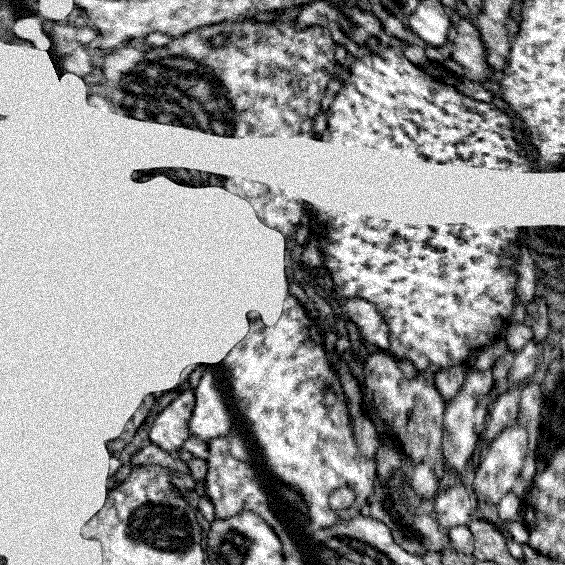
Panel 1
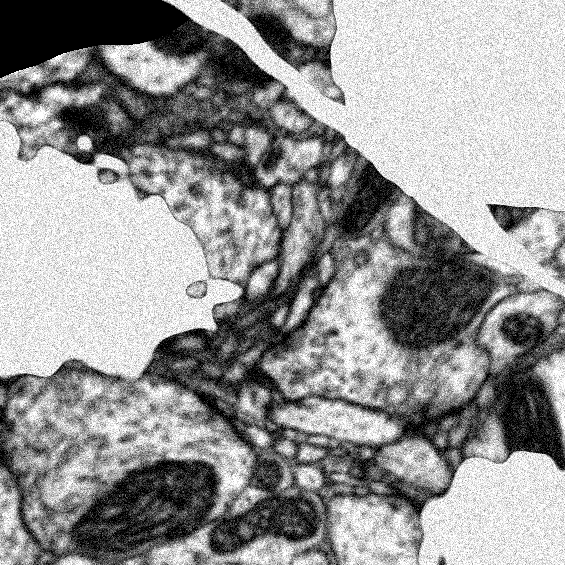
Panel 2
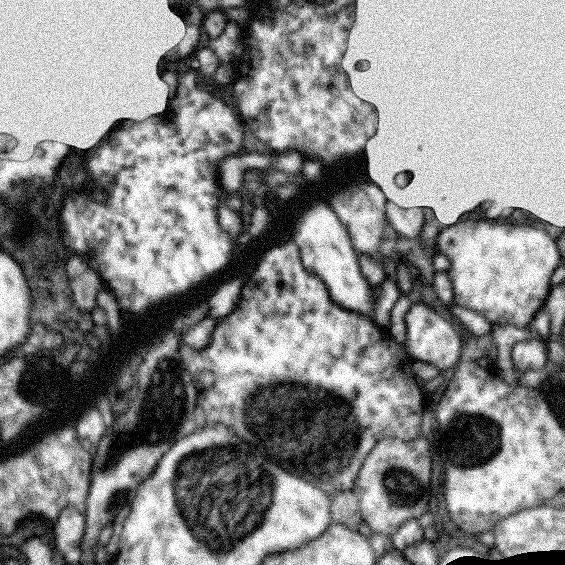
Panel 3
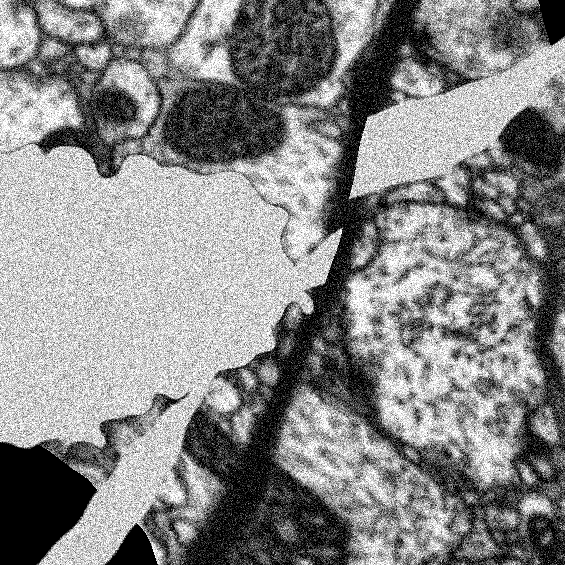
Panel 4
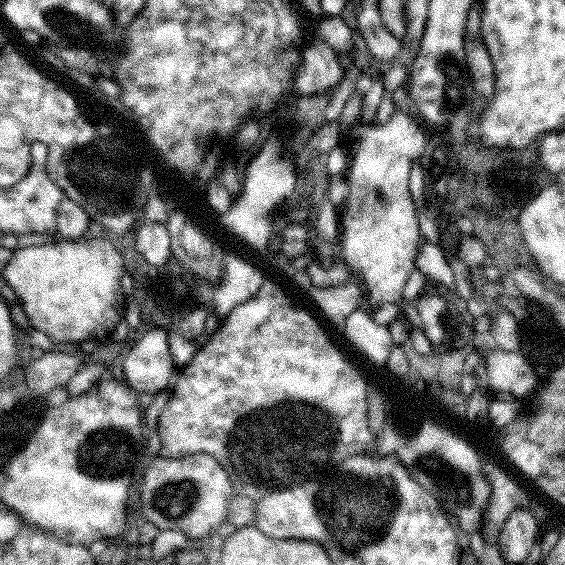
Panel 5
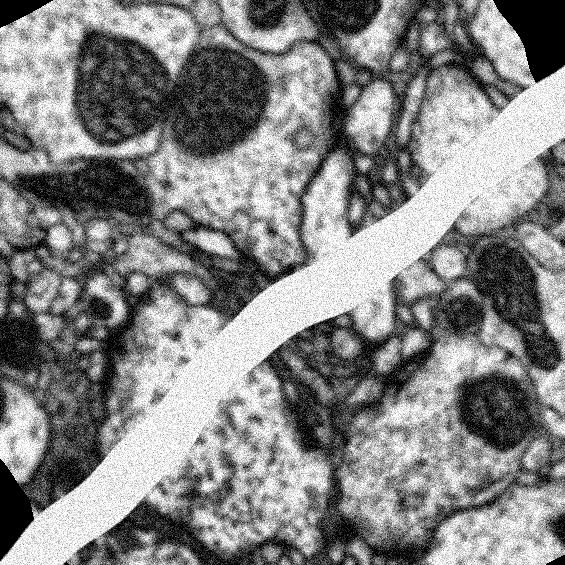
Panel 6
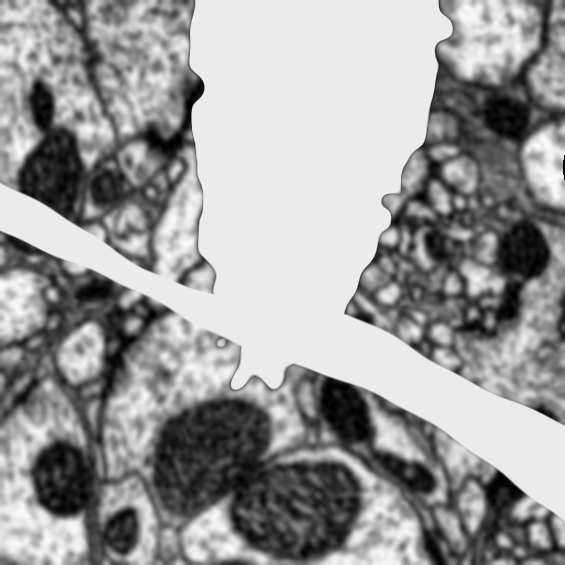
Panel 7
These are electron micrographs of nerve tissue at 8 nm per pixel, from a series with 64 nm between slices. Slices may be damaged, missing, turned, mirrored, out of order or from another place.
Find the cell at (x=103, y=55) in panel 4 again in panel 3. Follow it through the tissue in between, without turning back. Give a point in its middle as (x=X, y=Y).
(x=408, y=534)

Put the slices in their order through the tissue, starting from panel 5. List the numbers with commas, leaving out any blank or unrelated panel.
5, 7, 3, 6, 2, 4, 1

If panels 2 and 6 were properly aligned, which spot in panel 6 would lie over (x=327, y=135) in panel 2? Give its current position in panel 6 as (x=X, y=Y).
(x=74, y=261)

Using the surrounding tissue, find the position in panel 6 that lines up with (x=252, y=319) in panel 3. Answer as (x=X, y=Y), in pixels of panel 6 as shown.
(x=229, y=214)

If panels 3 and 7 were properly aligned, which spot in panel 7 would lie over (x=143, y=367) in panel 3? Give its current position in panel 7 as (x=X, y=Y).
(x=382, y=319)

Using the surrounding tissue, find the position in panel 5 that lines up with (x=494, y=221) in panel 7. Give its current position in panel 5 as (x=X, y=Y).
(x=507, y=301)

